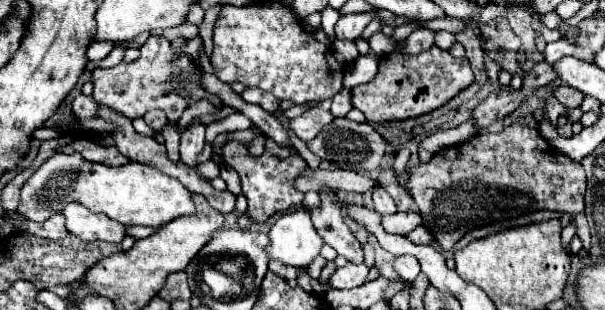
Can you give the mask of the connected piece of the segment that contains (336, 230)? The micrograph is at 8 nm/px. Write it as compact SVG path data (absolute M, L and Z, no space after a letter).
M321 192L321 208L311 210L313 224L319 236L325 240L325 244L333 246L337 254L341 254L353 264L363 264L363 246L343 222L341 208L335 200L335 192Z

